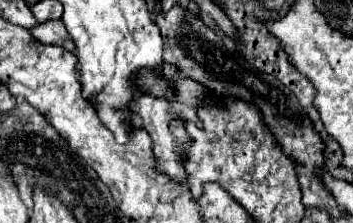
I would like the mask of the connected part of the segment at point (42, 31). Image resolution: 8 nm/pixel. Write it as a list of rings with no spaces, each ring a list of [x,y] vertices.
[[[47,21],[37,25],[35,29],[31,29],[33,37],[39,39],[45,45],[59,45],[63,49],[73,51],[73,39],[69,37],[65,25],[61,25],[61,21]]]

